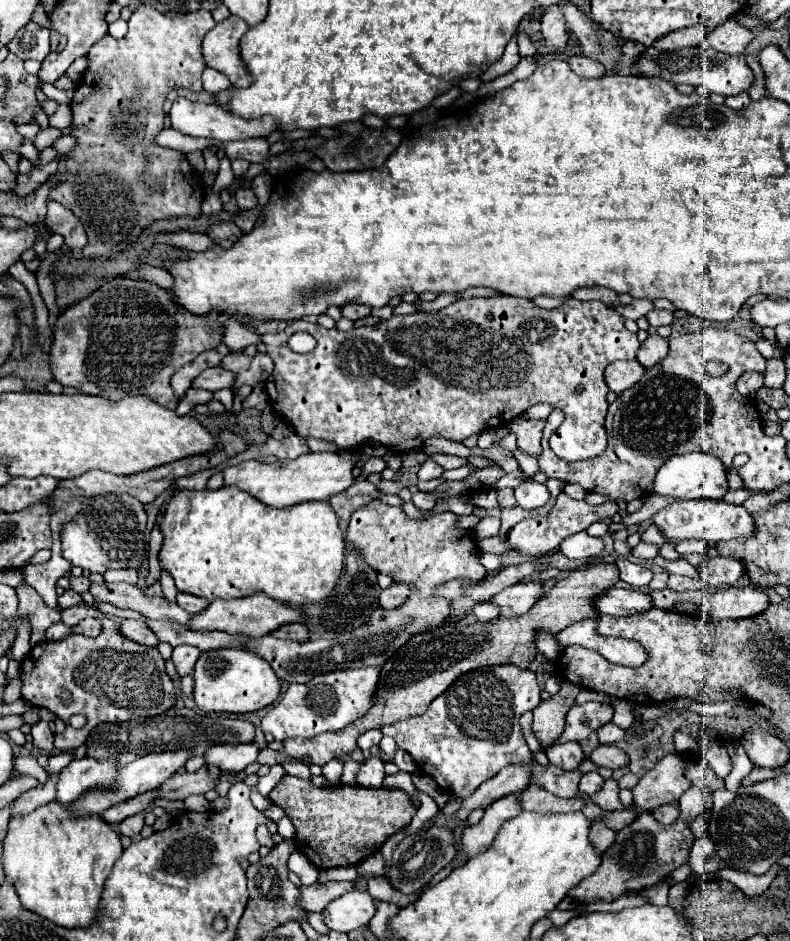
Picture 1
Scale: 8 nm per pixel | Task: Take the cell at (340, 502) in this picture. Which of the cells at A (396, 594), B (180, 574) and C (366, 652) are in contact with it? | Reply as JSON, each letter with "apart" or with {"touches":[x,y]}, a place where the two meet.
{"A":"apart","B":{"touches":[333,509]},"C":{"touches":[358,508]}}

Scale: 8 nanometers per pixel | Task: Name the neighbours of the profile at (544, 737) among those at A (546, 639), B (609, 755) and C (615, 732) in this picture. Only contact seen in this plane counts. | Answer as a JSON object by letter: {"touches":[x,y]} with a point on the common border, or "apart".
{"A":"apart","B":"apart","C":"apart"}

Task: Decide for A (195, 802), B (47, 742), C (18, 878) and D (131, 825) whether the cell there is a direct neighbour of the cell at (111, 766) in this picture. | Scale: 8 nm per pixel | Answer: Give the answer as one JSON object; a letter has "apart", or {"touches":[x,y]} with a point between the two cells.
{"A":"apart","B":"apart","C":{"touches":[61,803]},"D":"apart"}

